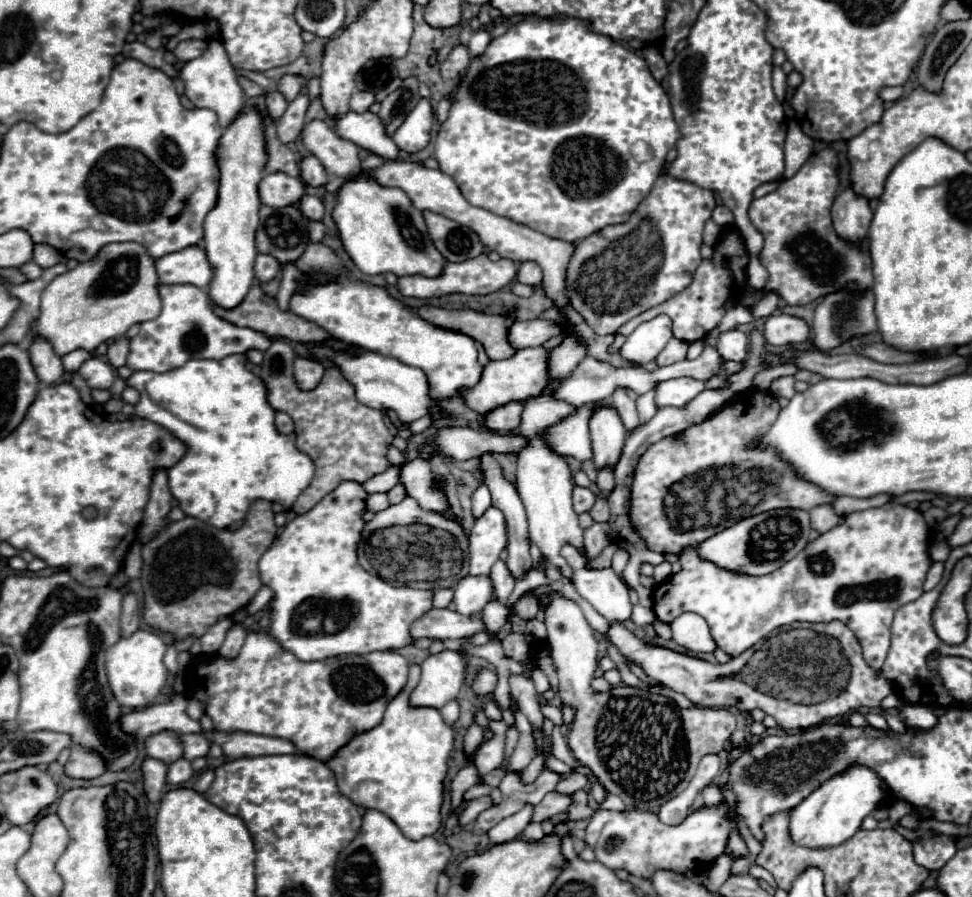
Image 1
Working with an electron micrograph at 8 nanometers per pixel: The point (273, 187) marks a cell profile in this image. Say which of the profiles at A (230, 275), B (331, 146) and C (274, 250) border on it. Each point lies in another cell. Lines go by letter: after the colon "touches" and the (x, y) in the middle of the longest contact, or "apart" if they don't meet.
A: touches (257, 189)
B: apart
C: touches (278, 207)

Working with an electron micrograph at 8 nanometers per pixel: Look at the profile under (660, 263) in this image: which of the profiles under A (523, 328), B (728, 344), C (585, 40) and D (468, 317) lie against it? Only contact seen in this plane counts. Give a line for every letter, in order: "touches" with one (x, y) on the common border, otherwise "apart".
A: apart
B: apart
C: touches (629, 214)
D: apart

